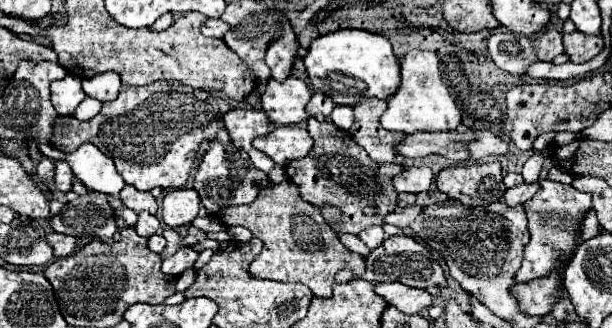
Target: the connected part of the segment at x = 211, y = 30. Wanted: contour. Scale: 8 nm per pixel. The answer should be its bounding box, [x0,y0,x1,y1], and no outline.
[202,19,232,37]

